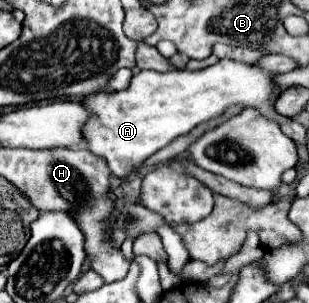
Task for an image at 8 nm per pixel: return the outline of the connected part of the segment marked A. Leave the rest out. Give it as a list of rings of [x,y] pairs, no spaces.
[[[219,60],[211,68],[197,72],[141,70],[131,78],[129,88],[119,92],[97,92],[83,98],[91,118],[83,124],[83,138],[95,156],[107,160],[113,176],[127,180],[151,154],[165,148],[171,140],[191,132],[197,124],[223,114],[231,104],[245,104],[277,120],[271,100],[279,94],[271,82],[273,74],[253,64]]]

